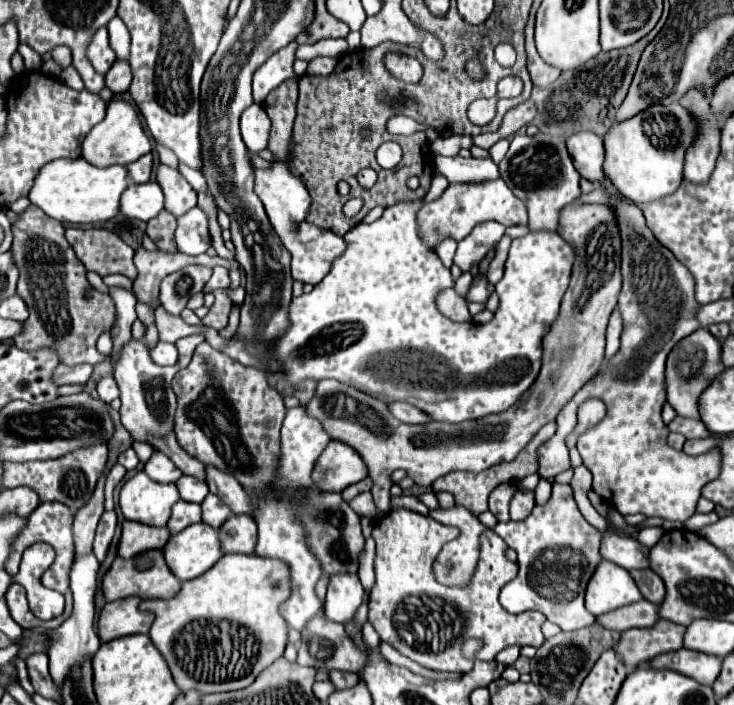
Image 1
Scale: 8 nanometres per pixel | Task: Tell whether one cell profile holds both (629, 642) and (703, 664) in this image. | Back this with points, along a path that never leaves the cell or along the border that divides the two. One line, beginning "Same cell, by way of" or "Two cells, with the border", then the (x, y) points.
Two cells, with the border (645, 665), (648, 661), (650, 661), (650, 659), (656, 658), (658, 655), (661, 655), (662, 653), (677, 651), (678, 649), (681, 649), (683, 646)

